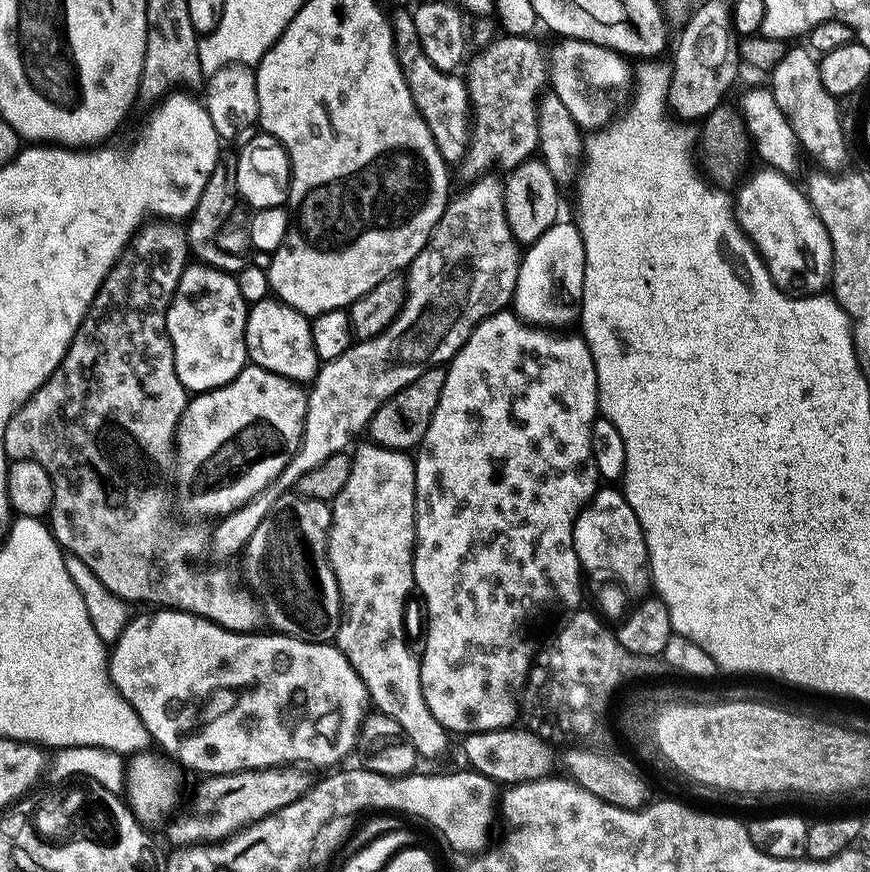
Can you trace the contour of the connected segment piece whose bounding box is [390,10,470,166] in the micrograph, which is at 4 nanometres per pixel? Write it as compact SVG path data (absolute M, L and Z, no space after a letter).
M400 12L391 17L392 44L396 47L396 60L404 70L410 94L414 98L414 106L420 111L420 117L426 122L430 134L434 138L434 146L438 146L438 154L442 154L445 164L455 166L463 161L470 151L470 101L468 86L459 75L443 72L424 56L422 42L418 42L418 30L414 30L412 12Z

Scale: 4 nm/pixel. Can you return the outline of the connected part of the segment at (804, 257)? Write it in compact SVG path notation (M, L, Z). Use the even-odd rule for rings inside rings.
M756 172L734 196L740 229L768 266L770 278L783 292L797 298L823 293L832 279L832 243L820 221L820 213L783 172Z

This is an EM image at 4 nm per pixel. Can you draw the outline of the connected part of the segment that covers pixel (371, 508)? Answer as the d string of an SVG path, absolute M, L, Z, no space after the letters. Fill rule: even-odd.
M365 442L352 456L350 478L346 486L330 504L332 525L328 531L328 557L340 587L342 619L334 641L340 653L362 678L373 709L381 716L388 716L402 726L404 736L413 744L417 757L436 760L448 748L450 733L430 714L426 698L422 698L420 661L412 653L404 637L404 607L408 595L413 595L414 554L416 553L416 465L407 451L381 448L379 444Z

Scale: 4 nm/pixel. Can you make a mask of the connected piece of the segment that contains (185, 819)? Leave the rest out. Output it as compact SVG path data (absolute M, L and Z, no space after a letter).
M281 766L227 772L221 776L205 775L192 801L167 821L169 842L174 844L172 846L209 846L227 840L304 795L310 787L310 780L300 772L303 771Z

